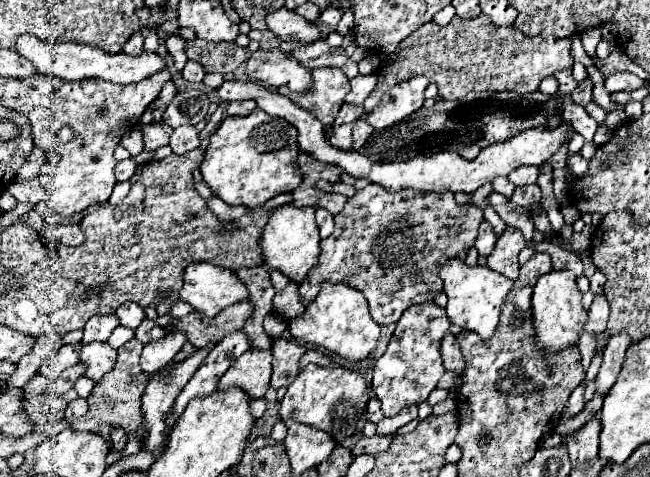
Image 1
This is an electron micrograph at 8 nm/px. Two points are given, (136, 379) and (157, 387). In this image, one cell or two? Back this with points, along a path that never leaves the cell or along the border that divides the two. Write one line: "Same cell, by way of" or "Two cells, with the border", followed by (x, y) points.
Two cells, with the border (143, 445), (146, 429), (144, 424), (145, 418), (142, 412), (142, 396), (146, 391), (148, 382), (157, 375), (164, 375), (173, 366), (173, 363)

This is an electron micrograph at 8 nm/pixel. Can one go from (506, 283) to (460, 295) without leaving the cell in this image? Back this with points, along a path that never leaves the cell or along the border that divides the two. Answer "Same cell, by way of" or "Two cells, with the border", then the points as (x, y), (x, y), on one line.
Same cell, by way of (491, 290), (481, 283)

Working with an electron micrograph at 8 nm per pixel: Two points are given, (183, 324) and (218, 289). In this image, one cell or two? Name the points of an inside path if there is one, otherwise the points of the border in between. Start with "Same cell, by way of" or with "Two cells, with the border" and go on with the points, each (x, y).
Two cells, with the border (193, 311), (214, 317), (228, 306), (248, 299)

